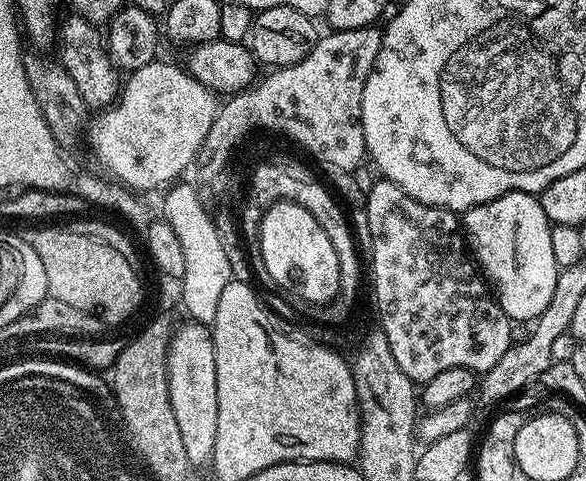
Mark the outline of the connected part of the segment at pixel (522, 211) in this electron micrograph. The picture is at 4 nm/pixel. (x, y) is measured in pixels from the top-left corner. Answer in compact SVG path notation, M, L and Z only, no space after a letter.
M528 191L504 193L504 197L476 205L461 216L460 227L469 250L492 288L493 298L515 324L538 319L556 290L560 269L552 253L551 226L541 198Z

